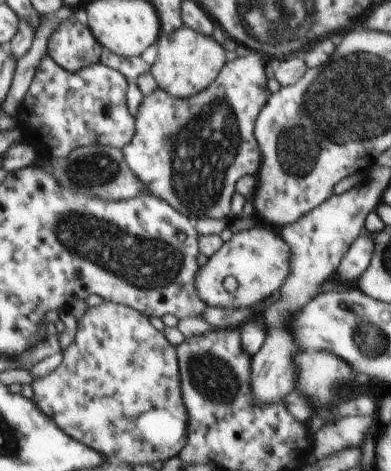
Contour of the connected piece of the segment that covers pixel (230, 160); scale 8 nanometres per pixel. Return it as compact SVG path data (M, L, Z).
M257 52L228 61L221 73L199 94L181 99L170 96L159 88L155 93L143 96L133 141L126 145L126 160L130 168L148 185L148 191L166 199L179 212L187 212L193 221L199 218L222 219L229 213L229 199L233 195L235 181L243 175L255 176L261 165L261 149L254 135L256 119L269 101L265 87L263 63Z

